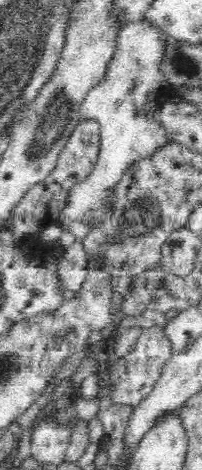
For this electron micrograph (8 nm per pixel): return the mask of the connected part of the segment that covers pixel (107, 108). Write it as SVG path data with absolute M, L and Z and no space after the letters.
M143 18L125 24L118 30L114 52L105 66L104 76L96 86L90 89L80 108L83 118L97 120L100 124L101 146L97 164L93 172L82 183L68 189L65 205L57 216L56 224L59 226L63 227L66 217L75 217L76 214L90 216L86 224L92 224L107 209L109 192L116 186L124 172L137 160L149 157L169 143L168 134L154 114L154 110L159 108L160 98L166 92L164 88L167 84L159 71L159 64L163 57L167 34L159 27L151 26Z

